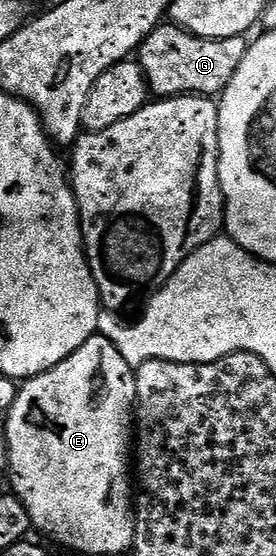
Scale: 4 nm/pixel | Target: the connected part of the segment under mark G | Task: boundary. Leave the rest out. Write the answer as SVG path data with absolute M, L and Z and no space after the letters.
M168 22L156 28L140 45L138 63L148 80L153 97L199 94L212 98L223 93L230 78L234 78L242 58L248 52L248 46L249 41L244 36L211 40L195 36L194 33Z

